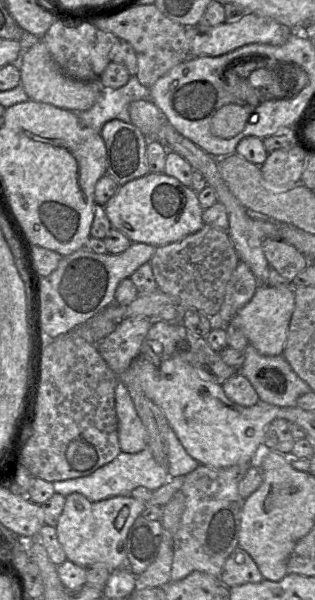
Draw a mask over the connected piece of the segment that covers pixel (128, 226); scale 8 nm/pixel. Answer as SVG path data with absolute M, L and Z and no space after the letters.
M151 173L120 185L103 206L112 228L122 232L132 243L154 247L177 242L199 231L203 225L197 193L165 173Z

